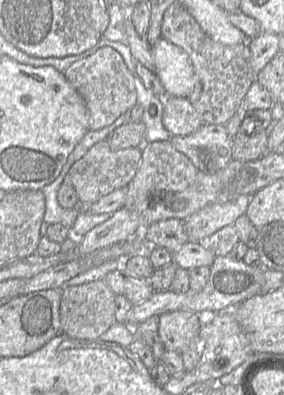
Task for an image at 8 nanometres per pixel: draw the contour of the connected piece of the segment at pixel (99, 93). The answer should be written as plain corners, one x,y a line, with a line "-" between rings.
102,47
88,57
72,63
64,74
84,100
89,112
90,130
109,126
137,104
134,77
121,54
111,47

